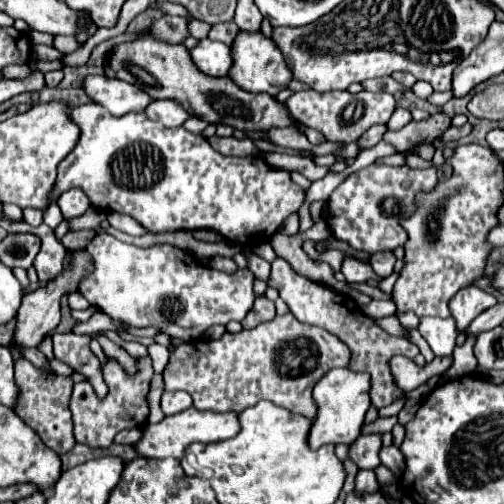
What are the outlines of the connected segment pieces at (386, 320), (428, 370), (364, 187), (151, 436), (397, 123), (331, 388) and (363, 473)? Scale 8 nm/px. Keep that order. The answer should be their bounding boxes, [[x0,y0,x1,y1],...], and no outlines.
[[375,316,406,338],[388,356,452,394],[326,164,438,254],[132,408,238,458],[386,106,412,130],[308,368,370,450],[354,470,380,494]]

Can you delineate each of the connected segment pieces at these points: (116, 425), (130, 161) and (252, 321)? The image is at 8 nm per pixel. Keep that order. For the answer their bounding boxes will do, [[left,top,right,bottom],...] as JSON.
[[68,356,154,448],[50,102,306,246],[242,296,276,328]]

